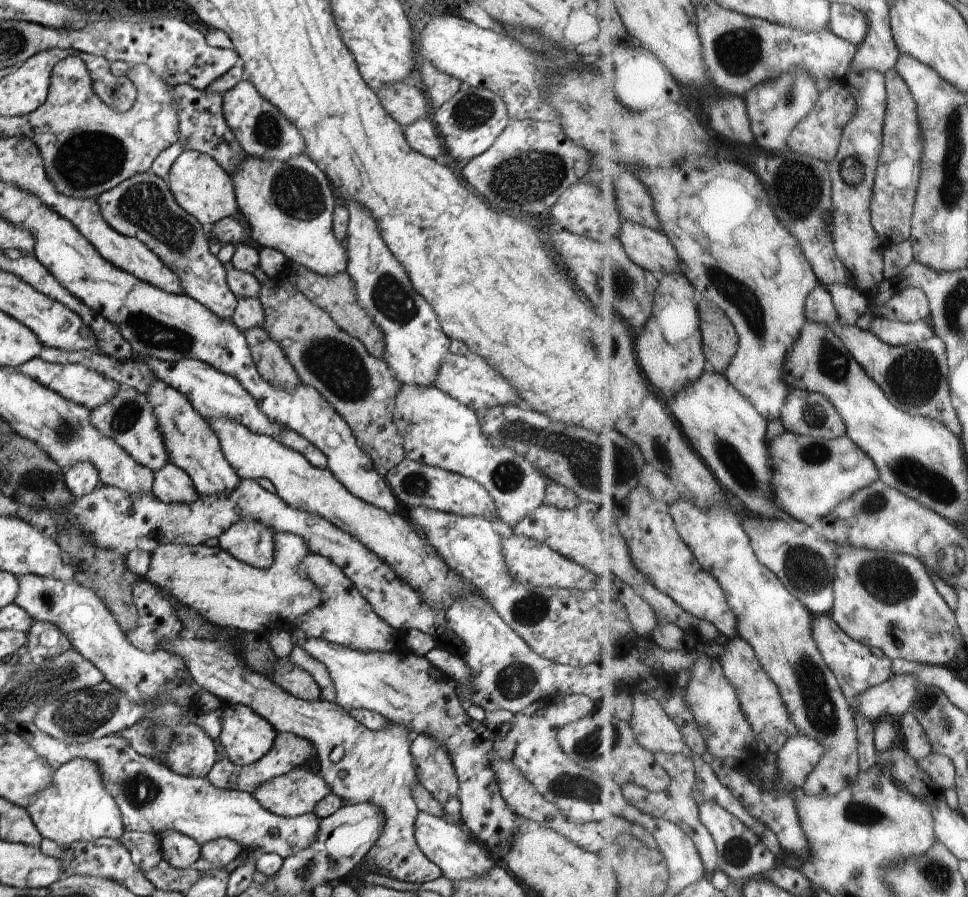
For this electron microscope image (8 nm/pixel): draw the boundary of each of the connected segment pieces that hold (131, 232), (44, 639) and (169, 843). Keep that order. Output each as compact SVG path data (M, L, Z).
M152 172L134 174L96 198L106 223L120 235L140 240L163 264L180 278L183 293L200 302L218 318L231 322L237 297L226 282L222 262L210 252L213 241L207 225L188 215L176 203L167 182Z
M34 621L27 633L28 659L54 658L72 648L70 638L50 622Z
M160 832L160 854L162 861L176 869L186 869L192 867L194 862L201 858L201 846L196 840L176 832Z

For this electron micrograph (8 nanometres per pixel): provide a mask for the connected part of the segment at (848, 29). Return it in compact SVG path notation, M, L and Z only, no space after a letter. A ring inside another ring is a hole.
M834 3L833 20L829 28L838 36L860 46L870 35L872 20L864 10L846 3Z

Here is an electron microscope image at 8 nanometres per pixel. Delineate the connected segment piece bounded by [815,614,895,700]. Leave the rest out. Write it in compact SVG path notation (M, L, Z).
M832 614L816 615L815 634L824 658L838 674L840 681L843 682L844 693L852 700L856 696L866 694L872 688L886 683L895 675L894 659L887 655L882 658L876 656L872 652L872 646L849 636L848 632L845 632L844 628L836 622Z

